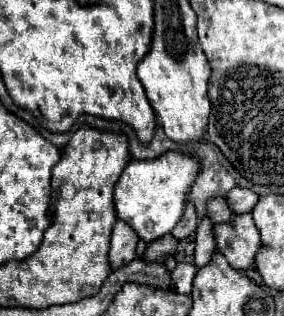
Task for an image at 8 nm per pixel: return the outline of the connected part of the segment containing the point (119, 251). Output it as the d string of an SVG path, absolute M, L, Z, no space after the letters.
M118 220L112 230L112 242L110 242L110 264L112 270L120 268L122 264L128 264L130 260L136 258L136 244L138 244L138 234L134 228L130 228L124 220Z

